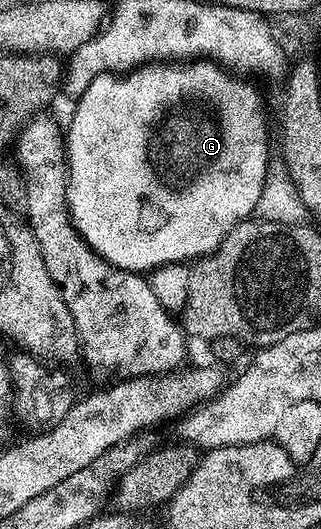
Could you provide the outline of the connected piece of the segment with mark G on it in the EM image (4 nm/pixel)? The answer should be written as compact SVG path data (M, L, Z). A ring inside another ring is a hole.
M158 61L150 63L146 66L139 67L135 71L128 73L110 73L108 75L100 75L95 77L95 81L91 81L91 85L87 85L85 92L76 100L77 112L73 115L73 139L71 135L71 174L69 177L69 202L71 204L71 214L74 222L77 224L78 230L84 236L88 246L100 252L105 259L115 264L119 269L124 271L135 271L138 273L148 273L154 267L161 267L165 263L179 263L182 261L193 261L198 257L208 256L215 251L218 244L225 239L228 233L236 223L243 223L246 219L254 214L258 205L262 202L261 189L265 181L265 169L267 167L267 159L269 157L269 139L265 136L265 115L261 112L261 95L249 83L244 83L244 78L234 77L226 68L212 61Z

